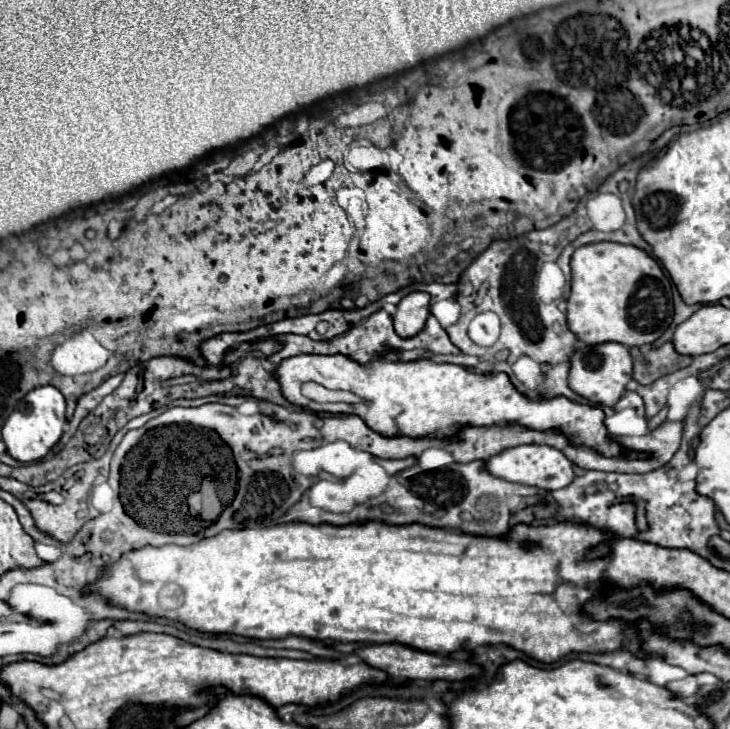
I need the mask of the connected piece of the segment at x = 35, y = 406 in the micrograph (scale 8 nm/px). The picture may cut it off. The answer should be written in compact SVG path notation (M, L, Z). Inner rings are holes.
M41 386L31 390L13 410L3 426L3 442L7 452L19 462L37 462L43 460L53 446L63 436L63 426L67 422L65 414L65 398L55 386Z

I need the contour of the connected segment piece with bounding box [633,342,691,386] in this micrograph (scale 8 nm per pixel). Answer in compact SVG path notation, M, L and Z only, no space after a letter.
M665 342L661 348L651 348L647 352L643 352L633 366L633 378L647 386L653 384L653 380L657 380L659 376L663 376L665 372L675 372L679 368L687 368L691 364L691 356L681 356L673 350L671 342Z

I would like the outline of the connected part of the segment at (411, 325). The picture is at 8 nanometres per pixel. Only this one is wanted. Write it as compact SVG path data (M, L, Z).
M411 292L409 296L405 296L399 302L397 312L393 316L395 332L401 338L417 336L425 328L425 322L429 318L429 308L431 308L431 302L427 292Z

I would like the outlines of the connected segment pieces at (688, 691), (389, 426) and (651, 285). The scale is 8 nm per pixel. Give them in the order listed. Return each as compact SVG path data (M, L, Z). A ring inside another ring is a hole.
M687 676L687 678L683 678L683 680L669 682L667 688L669 688L671 692L683 696L683 698L689 698L689 696L693 696L693 694L699 690L699 682L697 682L695 676Z
M299 354L287 358L279 364L275 372L281 382L283 396L303 408L315 412L329 414L357 414L361 420L375 432L385 436L409 434L411 438L419 438L425 434L449 434L453 426L461 426L461 422L469 422L471 426L493 426L501 420L517 422L531 430L547 430L559 428L573 438L573 442L581 446L589 446L605 456L619 456L621 446L613 442L603 426L603 410L599 406L577 404L569 398L551 398L541 402L531 402L523 394L519 394L509 382L507 374L477 374L457 364L435 364L429 360L417 362L381 362L373 368L373 362L361 366L341 354L335 356L315 356L315 354ZM305 382L317 382L329 390L347 390L357 394L359 398L369 400L369 406L363 404L319 404L301 394L301 386Z
M599 242L581 246L571 258L571 296L567 300L569 330L587 346L619 342L623 346L653 344L673 320L671 282L661 266L635 246Z

